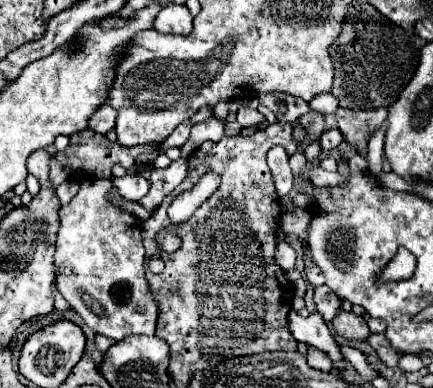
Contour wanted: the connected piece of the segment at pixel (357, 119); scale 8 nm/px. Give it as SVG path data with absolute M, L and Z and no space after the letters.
M378 107L374 110L348 110L340 108L336 114L338 128L344 134L344 138L356 146L360 156L366 156L366 144L370 130L376 130L380 122L384 122L388 116L386 107Z

